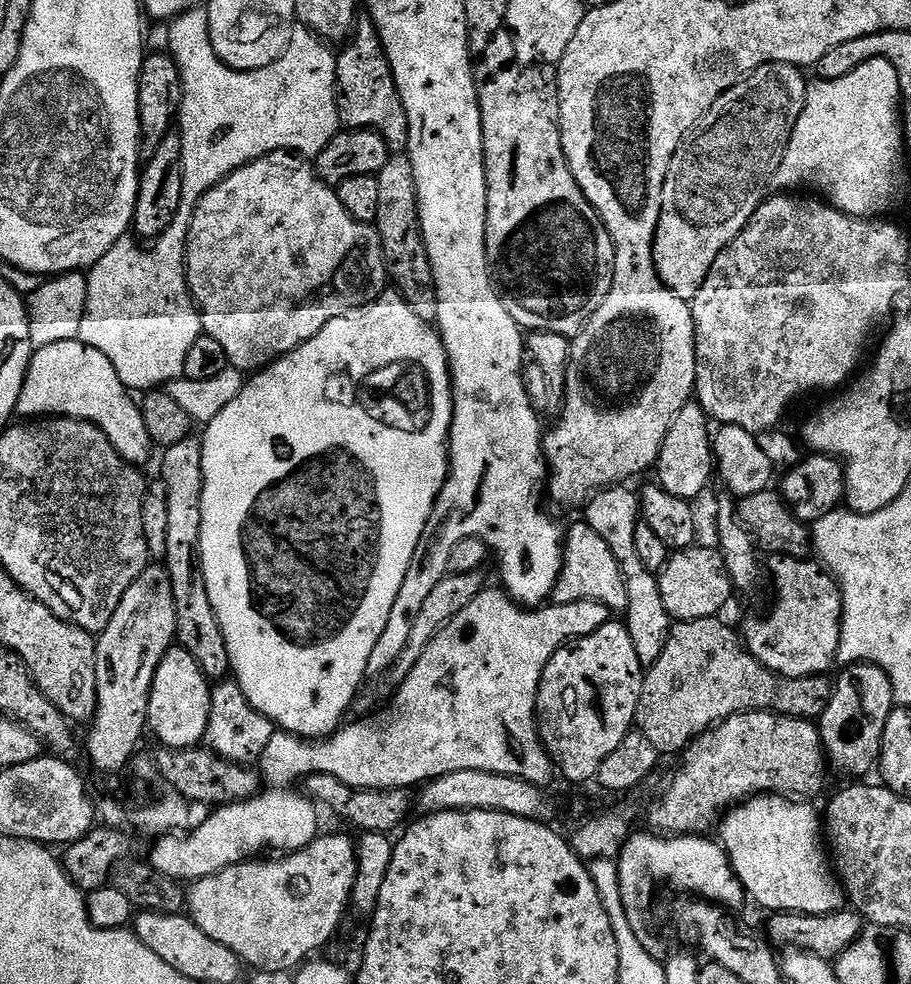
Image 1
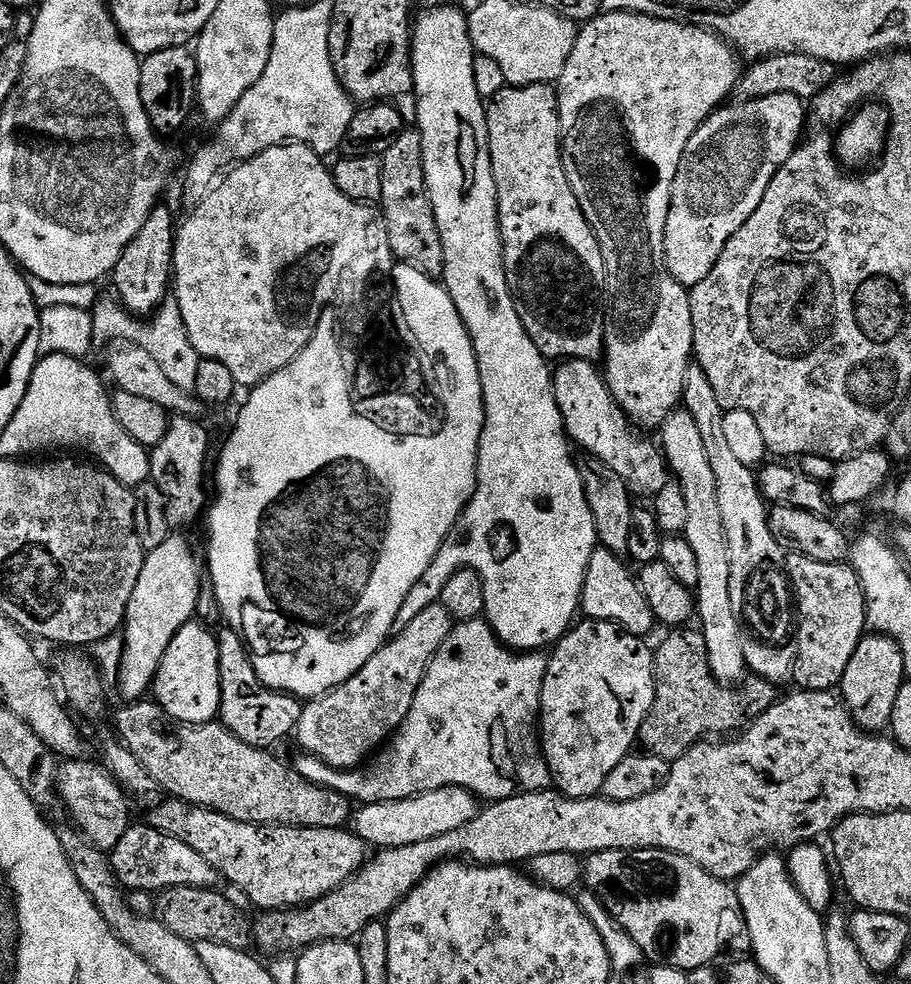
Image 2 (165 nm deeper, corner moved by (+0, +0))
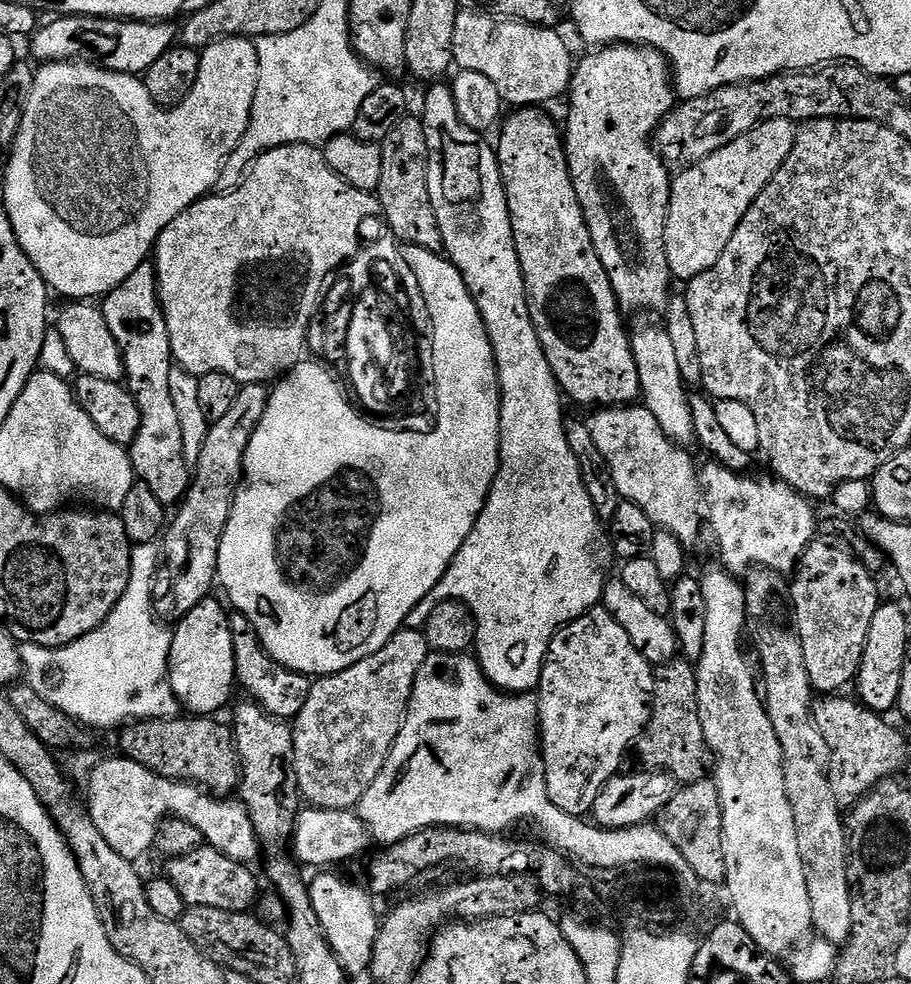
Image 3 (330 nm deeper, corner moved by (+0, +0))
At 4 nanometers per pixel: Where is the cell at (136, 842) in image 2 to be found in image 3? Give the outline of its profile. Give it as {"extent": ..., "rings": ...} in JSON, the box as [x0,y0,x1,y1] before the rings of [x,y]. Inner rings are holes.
{"extent":[165,844,260,913],"rings":[[[205,844],[198,850],[184,856],[171,857],[165,864],[165,875],[178,886],[183,902],[187,907],[209,906],[216,910],[228,910],[230,913],[251,911],[260,896],[258,882],[252,868],[237,864],[226,858],[216,848]]]}

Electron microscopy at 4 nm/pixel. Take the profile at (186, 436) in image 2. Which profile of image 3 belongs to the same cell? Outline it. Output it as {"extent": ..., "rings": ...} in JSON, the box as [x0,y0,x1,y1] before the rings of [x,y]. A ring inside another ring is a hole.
{"extent":[102,262,192,506],"rings":[[[146,262],[126,278],[108,295],[103,297],[102,311],[106,318],[106,326],[110,326],[110,334],[120,347],[122,362],[124,363],[124,380],[126,387],[138,402],[138,410],[142,414],[142,422],[138,426],[138,438],[130,445],[132,469],[136,471],[137,481],[146,486],[158,497],[158,502],[166,506],[176,506],[188,493],[188,486],[192,483],[190,465],[186,462],[186,450],[182,450],[182,425],[174,406],[174,398],[170,395],[170,370],[174,367],[172,347],[170,346],[170,330],[166,330],[164,311],[160,309],[160,291],[156,285],[156,265]]]}

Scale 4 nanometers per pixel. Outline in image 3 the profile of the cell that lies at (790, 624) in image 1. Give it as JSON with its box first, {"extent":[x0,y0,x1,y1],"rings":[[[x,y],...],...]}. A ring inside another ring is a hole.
{"extent":[790,534,882,694],"rings":[[[820,534],[809,542],[790,580],[794,631],[802,642],[802,654],[806,654],[806,674],[810,674],[813,689],[820,694],[839,693],[855,681],[866,650],[870,621],[874,618],[874,610],[878,610],[882,602],[882,596],[876,589],[877,577],[856,561],[852,551],[840,539],[828,536]]]}

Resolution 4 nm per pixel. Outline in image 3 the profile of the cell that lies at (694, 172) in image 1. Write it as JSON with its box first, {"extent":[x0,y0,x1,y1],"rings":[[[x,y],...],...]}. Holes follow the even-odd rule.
{"extent":[664,118,797,281],"rings":[[[786,118],[767,120],[742,134],[742,138],[734,138],[730,146],[714,150],[710,158],[702,158],[702,162],[683,169],[673,179],[664,245],[666,262],[677,281],[693,280],[722,258],[722,250],[734,238],[734,230],[738,230],[746,210],[754,206],[758,194],[766,190],[770,178],[790,158],[796,130],[797,125]]]}

